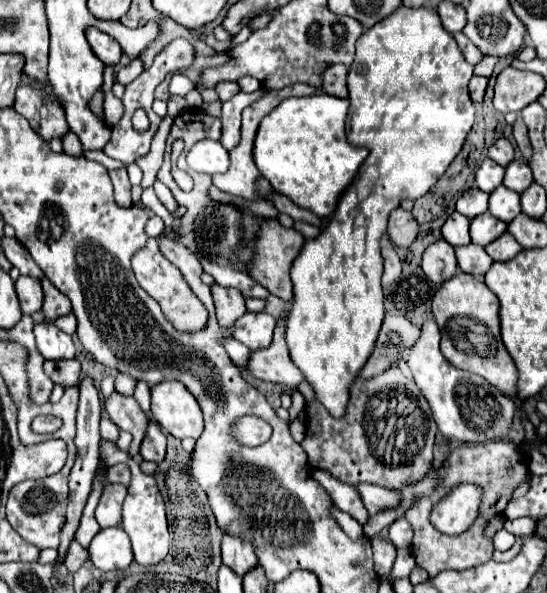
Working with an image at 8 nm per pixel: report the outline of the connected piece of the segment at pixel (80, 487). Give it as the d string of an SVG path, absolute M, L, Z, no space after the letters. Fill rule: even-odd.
M84 379L80 383L80 403L78 403L78 417L76 417L76 449L78 449L78 455L76 455L76 461L74 461L74 467L70 471L70 477L68 477L68 487L70 487L70 493L68 493L68 509L66 509L66 523L60 531L60 547L58 547L58 559L56 563L64 563L64 557L68 553L68 547L70 543L74 541L74 535L76 535L76 529L78 529L78 523L80 523L80 517L82 517L82 509L88 501L88 495L92 491L92 481L94 481L94 475L96 475L96 469L98 469L98 443L100 443L100 431L98 431L98 421L100 421L100 395L98 395L98 389L92 385L90 379Z

